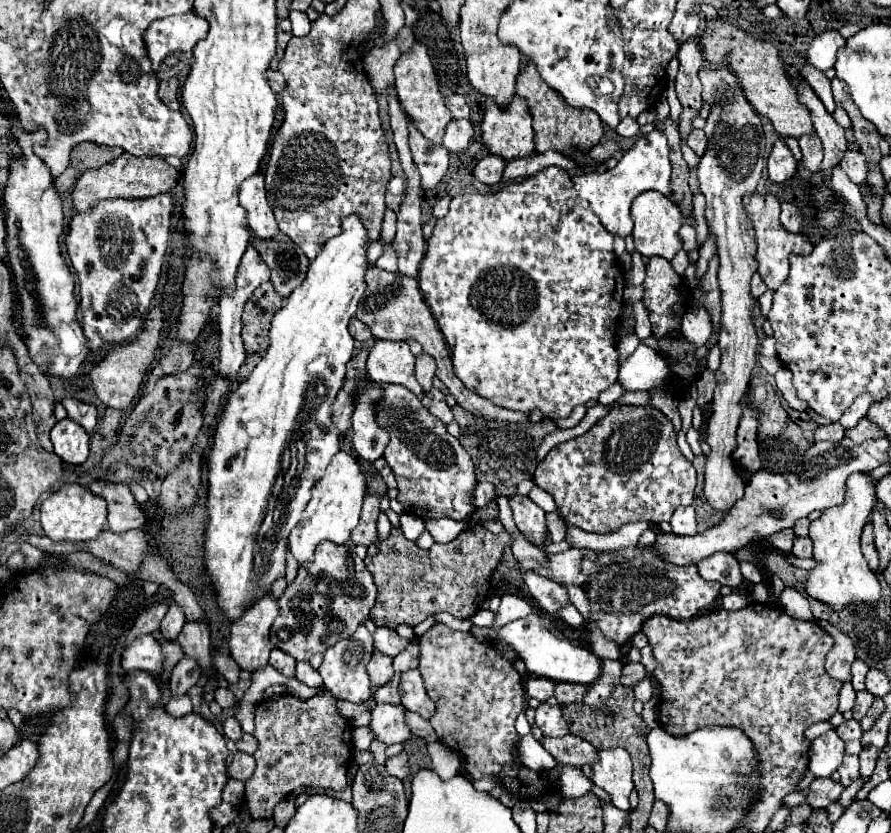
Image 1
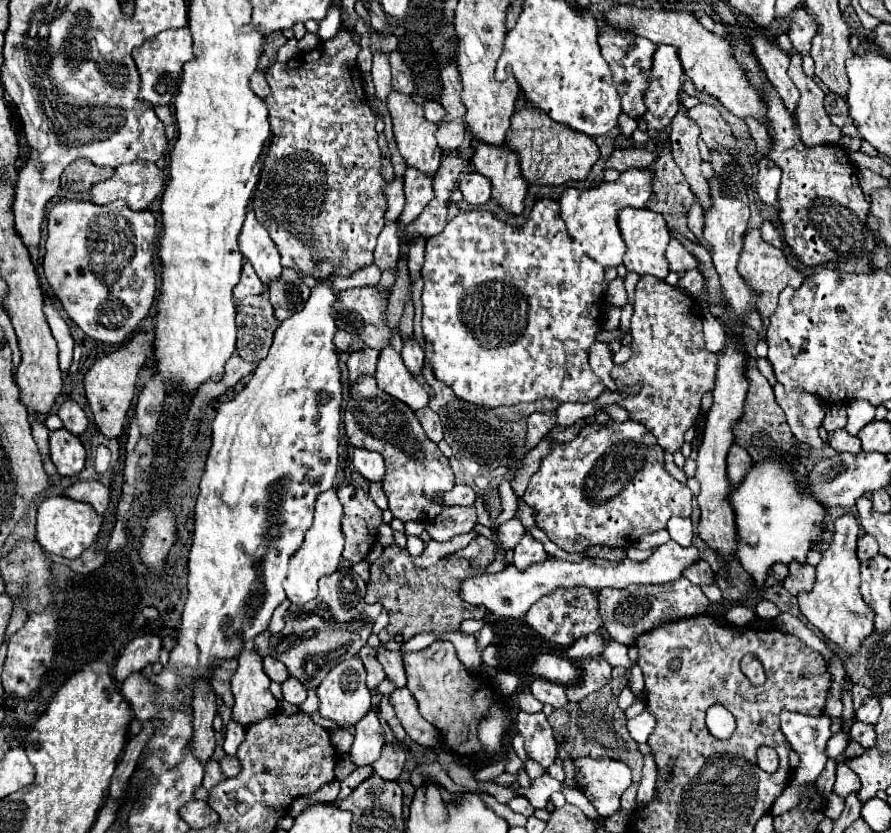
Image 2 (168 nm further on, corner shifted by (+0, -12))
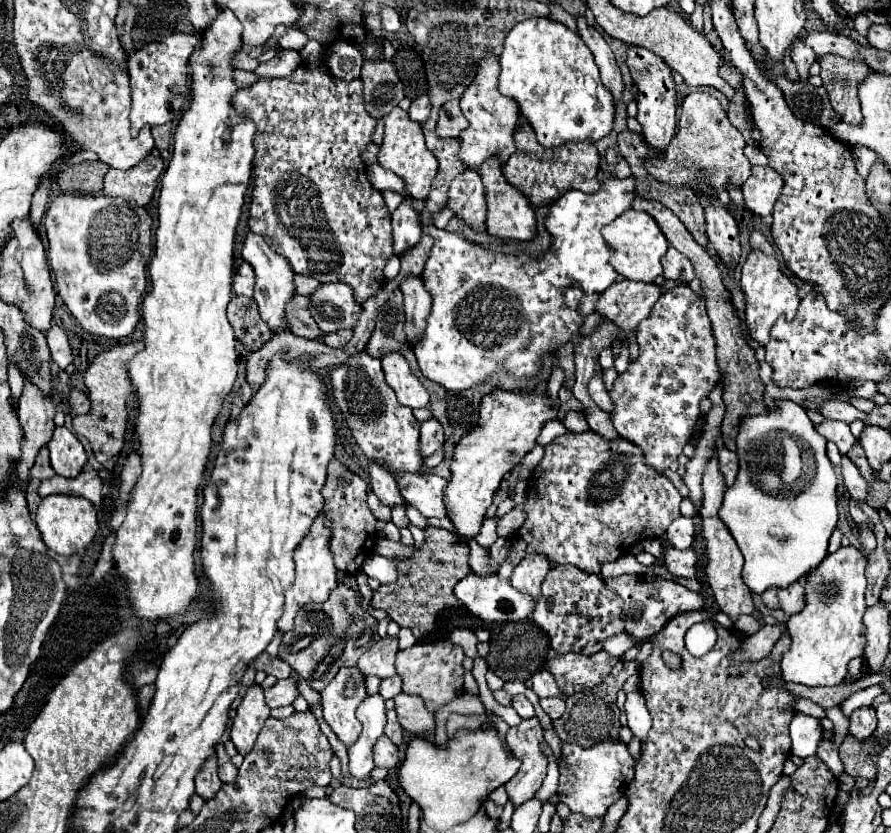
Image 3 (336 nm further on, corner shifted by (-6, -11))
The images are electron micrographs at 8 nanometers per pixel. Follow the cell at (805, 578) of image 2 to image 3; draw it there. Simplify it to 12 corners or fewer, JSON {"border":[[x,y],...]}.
{"border":[[805,577],[779,589],[781,609],[789,615],[799,613],[805,605]]}

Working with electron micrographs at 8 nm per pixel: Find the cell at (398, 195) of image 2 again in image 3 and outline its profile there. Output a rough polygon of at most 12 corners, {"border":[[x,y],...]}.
{"border":[[379,163],[367,175],[375,189],[405,191],[405,181]]}

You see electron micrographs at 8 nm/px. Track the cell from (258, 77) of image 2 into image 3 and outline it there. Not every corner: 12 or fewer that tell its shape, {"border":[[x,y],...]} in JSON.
{"border":[[235,71],[237,89],[249,89],[259,77],[253,71]]}

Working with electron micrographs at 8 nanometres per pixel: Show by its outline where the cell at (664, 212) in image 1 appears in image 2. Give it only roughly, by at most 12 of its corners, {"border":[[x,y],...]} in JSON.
{"border":[[639,208],[617,212],[627,244],[623,266],[639,276],[669,274],[665,218]]}

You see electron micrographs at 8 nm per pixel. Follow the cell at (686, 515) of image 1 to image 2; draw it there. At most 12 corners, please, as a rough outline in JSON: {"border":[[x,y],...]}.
{"border":[[671,518],[667,532],[681,546],[691,546],[689,518]]}

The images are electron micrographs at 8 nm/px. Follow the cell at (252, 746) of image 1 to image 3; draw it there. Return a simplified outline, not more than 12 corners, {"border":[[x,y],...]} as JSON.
{"border":[[231,761],[219,767],[219,779],[233,783],[237,767]]}

